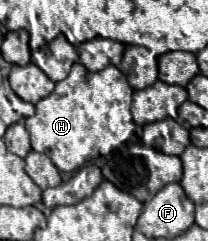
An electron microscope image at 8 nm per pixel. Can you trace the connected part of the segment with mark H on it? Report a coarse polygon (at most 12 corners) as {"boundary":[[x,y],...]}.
{"boundary":[[70,75],[26,119],[32,149],[76,171],[134,135],[132,87]]}

